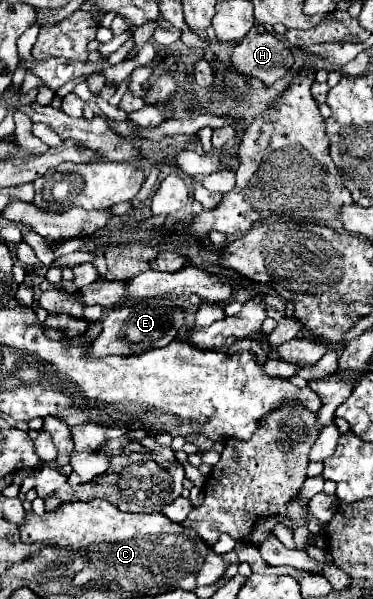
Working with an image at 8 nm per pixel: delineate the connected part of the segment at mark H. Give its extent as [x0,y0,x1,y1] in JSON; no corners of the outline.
[232,34,294,84]

